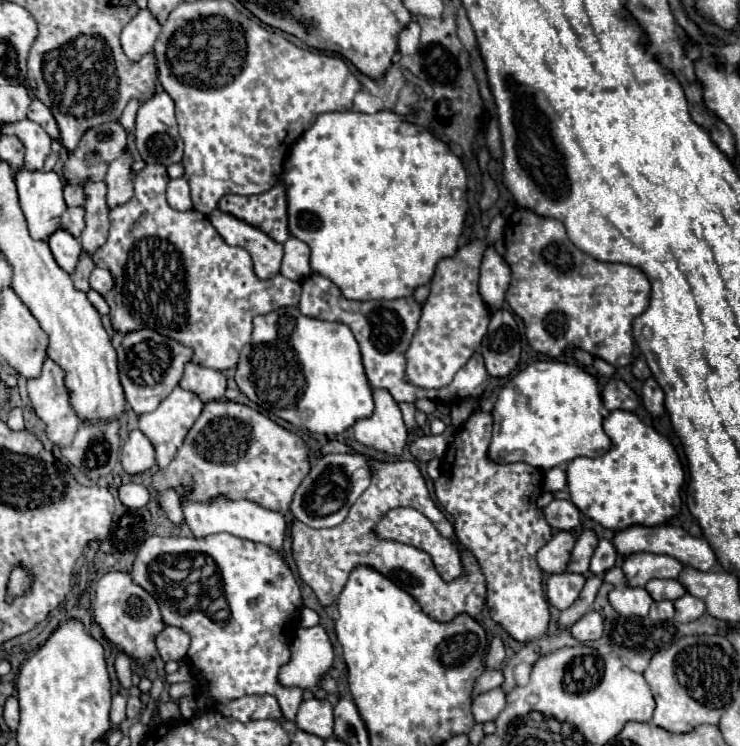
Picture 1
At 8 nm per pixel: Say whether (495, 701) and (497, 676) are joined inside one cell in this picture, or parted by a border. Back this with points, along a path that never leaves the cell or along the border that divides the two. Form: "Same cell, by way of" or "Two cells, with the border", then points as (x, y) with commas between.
Two cells, with the border (472, 698), (482, 695), (484, 692), (489, 692), (493, 689), (500, 688)

